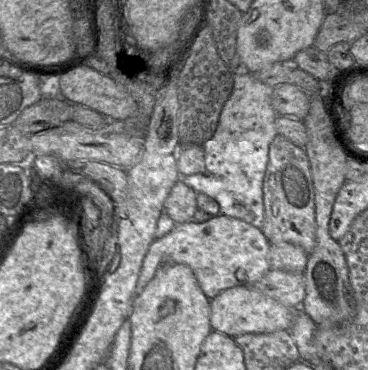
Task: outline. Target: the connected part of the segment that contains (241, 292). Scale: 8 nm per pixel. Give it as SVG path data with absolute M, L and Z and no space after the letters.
M252 285L229 288L210 300L212 330L230 337L248 333L262 334L280 330L290 331L294 322L295 310L301 309L288 308L255 289Z

